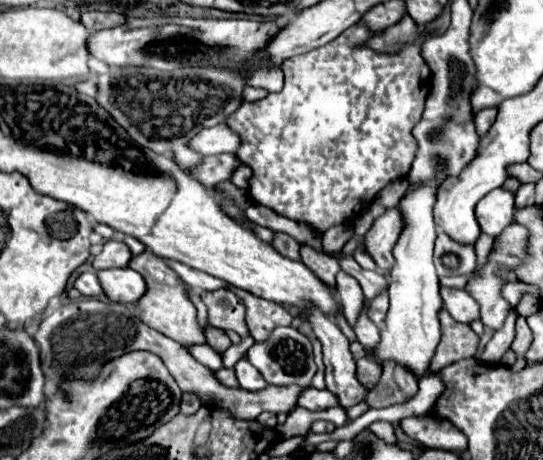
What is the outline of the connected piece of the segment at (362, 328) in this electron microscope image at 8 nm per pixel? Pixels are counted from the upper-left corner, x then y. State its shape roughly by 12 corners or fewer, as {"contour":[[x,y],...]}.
{"contour":[[366,307],[354,327],[358,341],[372,349],[380,329],[366,317]]}

